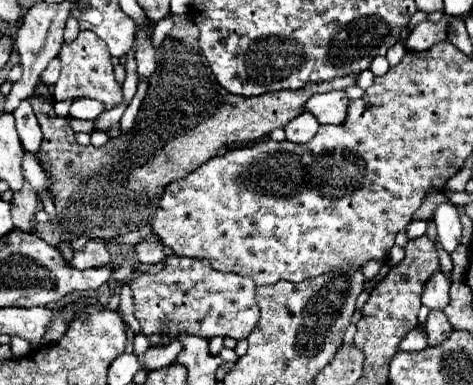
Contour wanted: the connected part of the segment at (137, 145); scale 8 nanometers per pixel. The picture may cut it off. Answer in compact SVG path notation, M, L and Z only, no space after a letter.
M174 16L174 28L172 38L166 38L162 46L156 50L158 66L156 74L152 74L152 82L146 90L146 96L140 106L140 114L136 118L136 124L130 128L128 134L108 140L106 146L94 148L90 146L90 158L58 158L66 154L62 152L68 142L74 144L74 132L68 126L66 118L58 118L52 104L38 94L32 94L28 102L34 108L34 114L40 122L43 141L40 147L40 160L52 166L54 176L54 204L58 212L56 224L36 224L36 236L44 242L58 246L60 242L70 242L76 236L88 236L88 238L100 238L110 240L118 234L126 234L132 230L140 230L142 226L148 226L158 210L160 198L164 188L182 178L186 172L190 172L194 166L204 164L212 156L218 154L220 148L226 148L234 142L250 142L260 140L266 134L270 134L274 128L284 128L290 120L294 120L298 114L302 114L308 98L314 92L330 92L330 90L344 90L350 84L358 80L358 76L340 76L328 82L312 82L300 90L280 90L280 92L268 92L256 98L244 98L236 94L228 94L214 78L212 70L206 66L206 58L200 54L198 48L198 30L194 22L188 16Z

